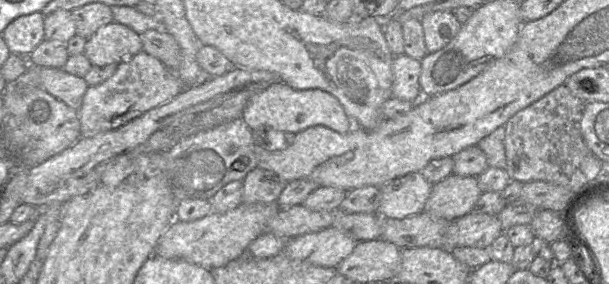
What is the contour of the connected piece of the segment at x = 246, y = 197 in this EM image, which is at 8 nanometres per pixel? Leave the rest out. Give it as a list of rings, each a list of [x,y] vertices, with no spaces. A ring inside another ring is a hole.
[[[259,167],[251,170],[242,182],[243,204],[275,203],[287,184],[275,172]]]

